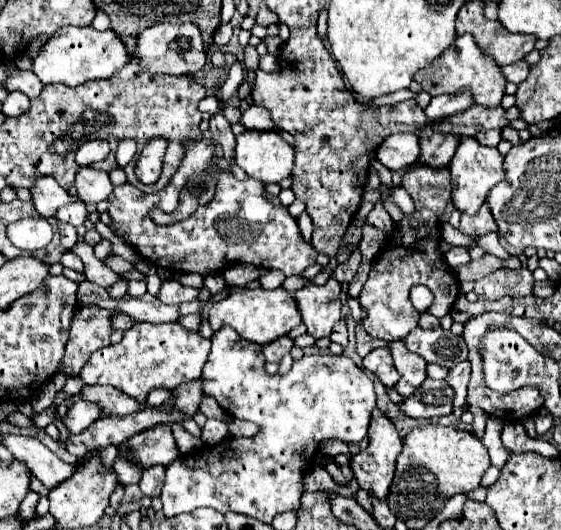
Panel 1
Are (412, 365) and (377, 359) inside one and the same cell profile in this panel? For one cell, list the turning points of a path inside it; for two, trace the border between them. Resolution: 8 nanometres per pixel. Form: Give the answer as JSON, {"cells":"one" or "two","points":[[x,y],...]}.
{"cells":"two","points":[[388,347],[392,351],[394,364],[396,365],[398,372],[400,373],[400,379],[398,380],[398,383],[395,385],[394,388]]}

